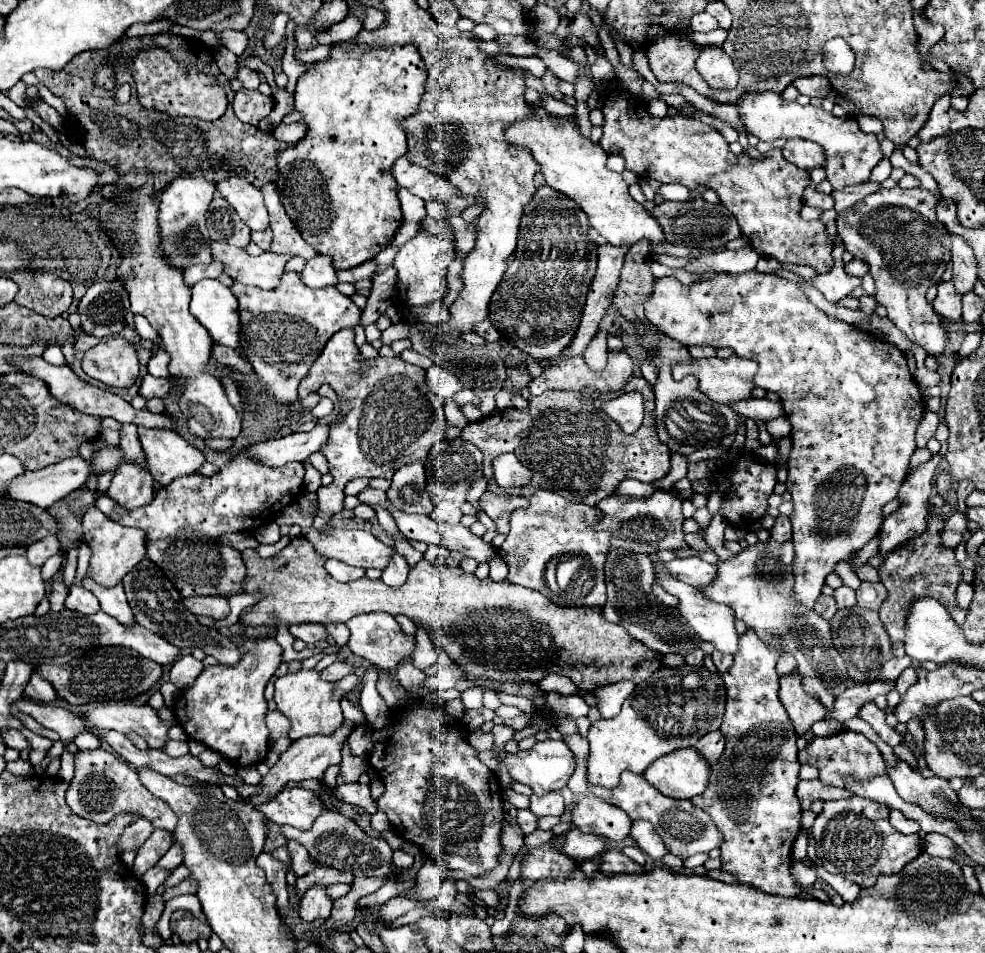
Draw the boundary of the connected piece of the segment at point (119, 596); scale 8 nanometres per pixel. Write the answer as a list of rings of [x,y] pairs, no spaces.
[[[84,577],[82,579],[82,587],[88,587],[100,601],[100,607],[104,613],[116,617],[118,621],[122,621],[124,625],[130,625],[134,615],[128,607],[128,601],[126,601],[126,595],[124,595],[124,585],[118,583],[116,587],[102,587],[98,585],[92,577]]]

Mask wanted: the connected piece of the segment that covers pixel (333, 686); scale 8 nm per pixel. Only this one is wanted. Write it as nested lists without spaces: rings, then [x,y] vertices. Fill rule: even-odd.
[[[300,669],[296,673],[286,673],[284,677],[278,677],[274,681],[276,693],[274,693],[274,701],[278,705],[278,709],[290,717],[292,721],[292,729],[290,729],[290,737],[296,741],[304,735],[312,735],[312,733],[332,733],[332,729],[336,729],[336,725],[340,725],[340,721],[344,721],[342,717],[342,709],[340,709],[340,699],[350,693],[352,689],[356,689],[362,683],[362,679],[358,679],[356,675],[348,675],[340,681],[324,681],[320,677],[320,673],[316,669]]]

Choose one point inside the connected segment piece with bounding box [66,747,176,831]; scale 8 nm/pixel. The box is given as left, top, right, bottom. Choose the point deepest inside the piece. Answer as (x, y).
(103, 786)

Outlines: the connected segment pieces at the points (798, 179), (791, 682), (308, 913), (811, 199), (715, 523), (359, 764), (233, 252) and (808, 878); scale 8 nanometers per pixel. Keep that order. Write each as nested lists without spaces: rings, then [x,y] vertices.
[[[624,91],[612,93],[606,99],[602,113],[604,113],[604,135],[600,139],[600,145],[602,145],[602,149],[606,149],[606,153],[622,155],[626,159],[628,171],[632,171],[640,179],[656,179],[660,183],[680,183],[688,189],[696,189],[696,187],[704,185],[706,189],[716,191],[722,205],[730,213],[734,213],[734,217],[738,219],[738,223],[742,227],[742,235],[746,235],[750,239],[752,249],[760,257],[774,257],[784,263],[810,265],[818,273],[830,271],[834,261],[830,255],[832,241],[826,233],[826,225],[820,221],[818,221],[818,225],[812,225],[810,221],[800,217],[802,191],[810,185],[810,175],[806,169],[800,169],[800,167],[792,165],[790,161],[786,161],[782,155],[782,149],[772,149],[762,159],[754,159],[746,153],[734,155],[728,149],[728,141],[714,127],[710,127],[702,121],[696,121],[696,119],[680,117],[680,115],[662,117],[662,119],[652,117],[642,101],[638,107],[638,99]]]
[[[798,673],[782,675],[780,677],[780,691],[778,697],[790,715],[790,721],[798,735],[804,735],[814,721],[826,717],[826,707],[816,701],[816,697],[808,695],[802,687],[802,677]]]
[[[312,885],[302,901],[300,901],[300,917],[304,921],[316,921],[316,919],[326,919],[330,917],[332,911],[332,899],[326,893],[324,885]]]
[[[808,187],[804,191],[804,203],[812,205],[812,207],[820,207],[820,209],[834,209],[834,199],[832,195],[826,195],[822,191],[818,191],[816,187]]]
[[[718,511],[718,513],[712,517],[710,525],[708,525],[706,529],[700,529],[700,533],[698,533],[698,535],[706,541],[706,545],[718,555],[718,563],[736,557],[732,551],[728,551],[728,549],[724,547],[724,535],[722,535],[724,527],[726,527],[726,519],[724,519],[722,511]]]
[[[344,743],[342,749],[342,763],[340,763],[340,775],[344,777],[344,783],[356,783],[358,777],[368,769],[368,761],[362,757],[352,757],[348,745]]]
[[[212,241],[210,249],[212,257],[224,263],[224,273],[228,273],[234,281],[256,285],[260,289],[274,289],[284,273],[286,261],[290,259],[290,255],[276,255],[270,251],[252,257],[244,249],[216,241]]]
[[[794,861],[794,863],[792,863],[790,875],[792,875],[794,883],[800,885],[800,889],[802,889],[802,893],[800,893],[798,897],[806,897],[808,889],[812,889],[812,887],[814,887],[814,881],[818,879],[818,877],[816,877],[816,871],[814,871],[812,867],[804,865],[802,861]]]

